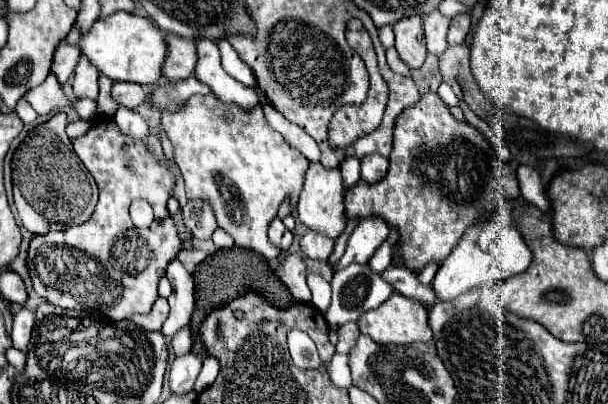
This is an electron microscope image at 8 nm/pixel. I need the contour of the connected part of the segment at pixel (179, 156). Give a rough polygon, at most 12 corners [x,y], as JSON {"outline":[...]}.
{"outline":[[194,96],[162,126],[188,200],[276,260],[308,160],[262,108]]}

